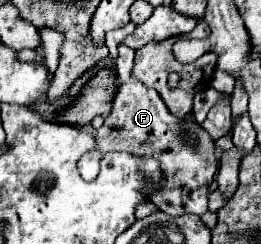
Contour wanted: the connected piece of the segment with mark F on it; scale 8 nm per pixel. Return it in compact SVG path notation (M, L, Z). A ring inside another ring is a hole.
M119 45L119 91L113 99L111 113L95 133L95 149L85 153L77 161L77 169L85 181L93 181L99 173L99 161L109 151L131 153L135 157L153 157L159 161L165 185L149 189L149 201L155 203L159 211L171 217L187 213L203 215L207 211L209 185L213 183L219 167L215 139L191 115L185 115L183 119L173 117L159 93L151 87L145 87L139 79L133 77L133 57L133 49Z

